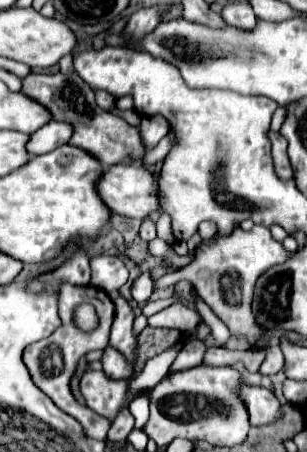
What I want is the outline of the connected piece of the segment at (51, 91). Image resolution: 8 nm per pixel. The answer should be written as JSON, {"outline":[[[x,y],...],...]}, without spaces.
{"outline":[[[29,74],[23,78],[23,94],[27,94],[31,100],[39,102],[41,106],[47,106],[51,110],[51,120],[67,122],[73,126],[75,134],[71,136],[71,146],[87,150],[93,158],[99,158],[103,168],[109,168],[113,164],[121,162],[141,162],[141,156],[145,154],[145,146],[141,144],[139,128],[127,124],[121,116],[111,114],[95,104],[95,92],[83,78],[77,74]]]}

